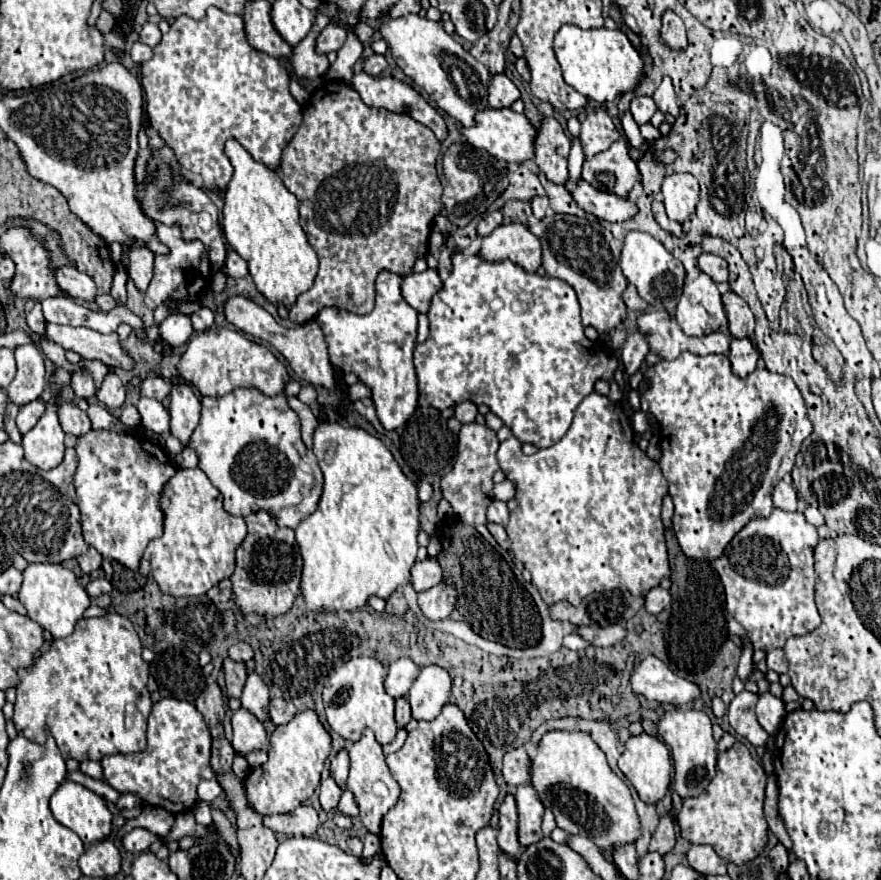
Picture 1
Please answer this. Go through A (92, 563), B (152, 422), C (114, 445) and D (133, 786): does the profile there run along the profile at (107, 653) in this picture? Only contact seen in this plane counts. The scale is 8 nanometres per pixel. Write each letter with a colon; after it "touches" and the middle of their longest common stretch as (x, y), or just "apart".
A: apart
B: apart
C: apart
D: touches (136, 751)

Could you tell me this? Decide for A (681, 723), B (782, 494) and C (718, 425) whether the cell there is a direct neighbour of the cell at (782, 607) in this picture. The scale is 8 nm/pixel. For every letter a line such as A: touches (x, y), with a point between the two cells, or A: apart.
A: apart
B: touches (784, 510)
C: touches (741, 530)

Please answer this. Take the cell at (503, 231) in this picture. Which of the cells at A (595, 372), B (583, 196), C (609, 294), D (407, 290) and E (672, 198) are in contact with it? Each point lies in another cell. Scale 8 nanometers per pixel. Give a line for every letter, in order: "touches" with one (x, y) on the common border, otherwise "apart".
A: touches (508, 260)
B: apart
C: touches (538, 238)
D: apart
E: apart

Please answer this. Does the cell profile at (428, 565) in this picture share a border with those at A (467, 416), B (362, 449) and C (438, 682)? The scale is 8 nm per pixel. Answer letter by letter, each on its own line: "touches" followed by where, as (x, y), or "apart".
A: apart
B: touches (411, 568)
C: apart

